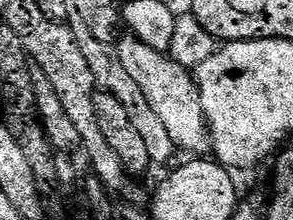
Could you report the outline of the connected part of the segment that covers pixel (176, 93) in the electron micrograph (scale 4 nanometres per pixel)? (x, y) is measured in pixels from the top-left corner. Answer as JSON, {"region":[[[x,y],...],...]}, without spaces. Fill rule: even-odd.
{"region":[[[126,35],[117,43],[116,51],[114,50],[119,72],[138,87],[147,107],[169,133],[177,150],[185,149],[188,155],[203,154],[200,152],[209,148],[210,137],[199,100],[194,99],[190,92],[189,70],[179,65],[171,56],[163,57],[158,50],[151,48],[154,48],[151,44]]]}

